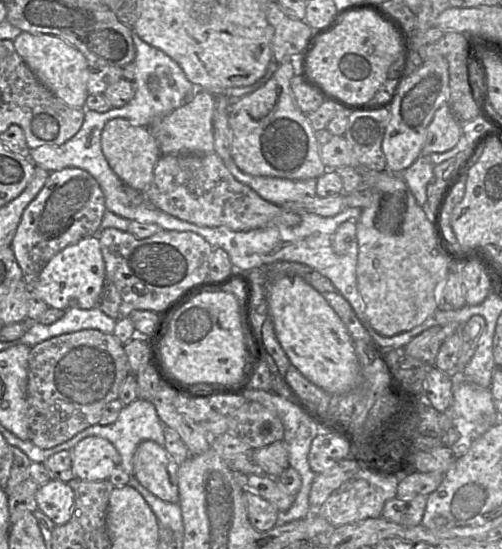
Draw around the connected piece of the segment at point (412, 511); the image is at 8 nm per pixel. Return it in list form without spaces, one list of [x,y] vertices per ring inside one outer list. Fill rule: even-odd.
[[[418,495],[413,499],[388,500],[384,505],[381,517],[402,526],[416,526],[421,524],[428,496]]]

